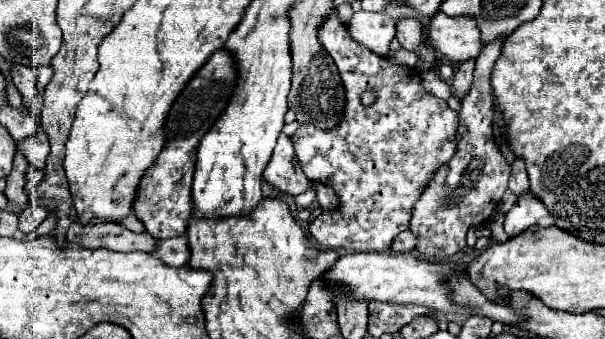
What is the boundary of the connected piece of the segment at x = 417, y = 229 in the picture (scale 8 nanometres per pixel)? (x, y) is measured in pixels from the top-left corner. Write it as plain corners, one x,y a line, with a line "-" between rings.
506,38
486,44
486,48
476,58
476,72
470,92
462,100
460,126
456,134
456,152
452,160
440,168
424,190
420,200
414,204
410,230
418,236
418,250
430,260
446,260
466,246
466,232
474,224
484,224
490,220
492,212
500,204
502,194
508,190
510,164
504,160
494,138
494,94
492,94
492,68
502,54

